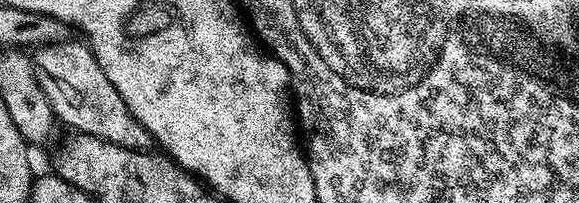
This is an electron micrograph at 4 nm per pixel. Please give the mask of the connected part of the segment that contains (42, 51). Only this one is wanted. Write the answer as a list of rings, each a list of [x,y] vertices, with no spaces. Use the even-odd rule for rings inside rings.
[[[82,41],[79,43],[70,42],[49,43],[46,47],[37,48],[32,55],[36,81],[40,85],[40,89],[44,89],[44,97],[48,97],[55,116],[61,122],[63,119],[68,126],[74,127],[70,129],[75,132],[103,139],[112,145],[120,145],[124,149],[147,150],[152,143],[148,129],[144,129],[144,125],[140,125],[140,121],[136,121],[136,117],[132,117],[128,105],[124,105],[124,97],[120,97],[120,93],[116,93],[112,81],[108,81],[108,77],[104,77],[104,69],[100,69],[100,65],[91,53],[89,46]]]

